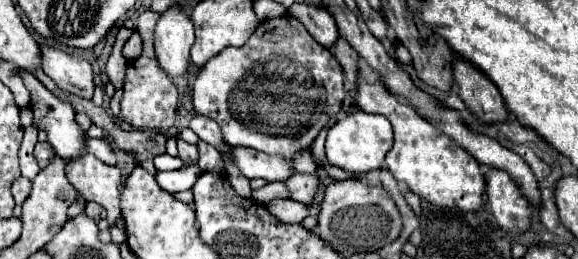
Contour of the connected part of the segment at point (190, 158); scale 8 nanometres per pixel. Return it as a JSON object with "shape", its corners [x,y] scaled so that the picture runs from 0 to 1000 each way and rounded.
{"shape":[[[306,525],[306,571],[310,571],[310,610],[317,618],[317,633],[334,633],[341,625],[341,564],[337,556],[320,556],[320,541],[313,541],[313,525]]]}

